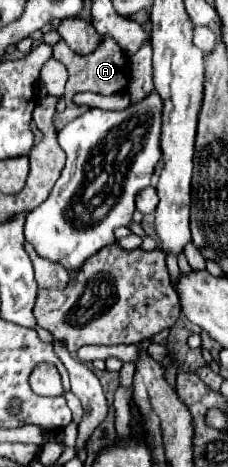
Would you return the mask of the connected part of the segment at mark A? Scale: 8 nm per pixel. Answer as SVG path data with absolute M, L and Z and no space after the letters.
M106 37L104 43L90 55L78 55L74 53L64 41L58 41L54 45L54 59L58 59L60 63L64 63L68 67L68 83L66 83L66 93L64 93L64 101L66 101L66 111L64 113L56 113L54 115L54 127L60 131L66 123L70 123L72 119L76 119L78 115L82 115L86 111L84 105L76 105L72 101L72 97L76 93L82 91L92 91L92 93L102 93L102 95L112 95L112 93L120 93L128 89L130 83L130 61L128 57L122 53L122 49L114 43L112 37Z

